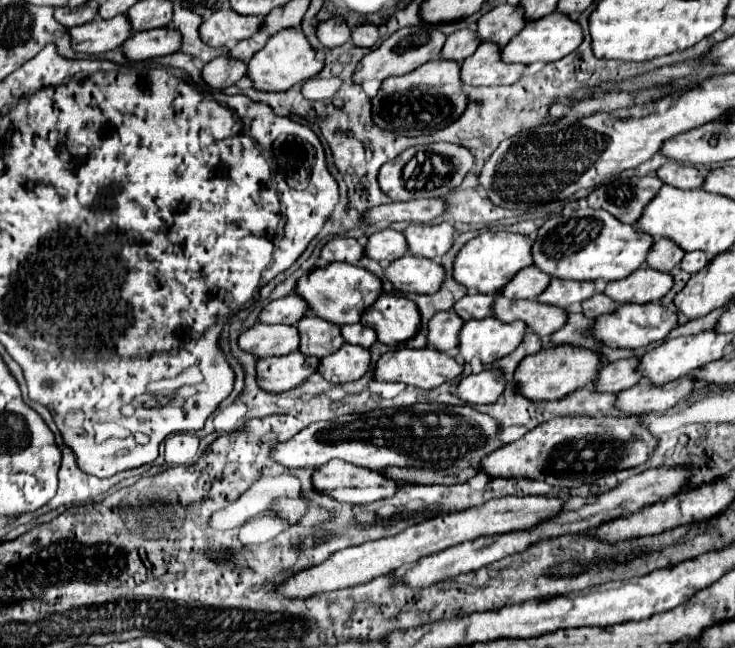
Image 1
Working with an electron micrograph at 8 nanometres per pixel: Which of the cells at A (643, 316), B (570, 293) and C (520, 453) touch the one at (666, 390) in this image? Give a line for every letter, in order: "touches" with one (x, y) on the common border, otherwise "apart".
A: apart
B: apart
C: touches (630, 415)

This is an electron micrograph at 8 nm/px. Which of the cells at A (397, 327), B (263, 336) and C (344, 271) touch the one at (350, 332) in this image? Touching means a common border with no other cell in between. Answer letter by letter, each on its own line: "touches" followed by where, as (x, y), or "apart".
A: touches (370, 328)
B: apart
C: touches (350, 323)

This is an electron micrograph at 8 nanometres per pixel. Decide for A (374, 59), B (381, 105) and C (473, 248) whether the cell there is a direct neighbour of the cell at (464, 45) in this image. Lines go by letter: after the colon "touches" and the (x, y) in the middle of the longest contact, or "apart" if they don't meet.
A: touches (441, 47)
B: touches (450, 60)
C: apart

